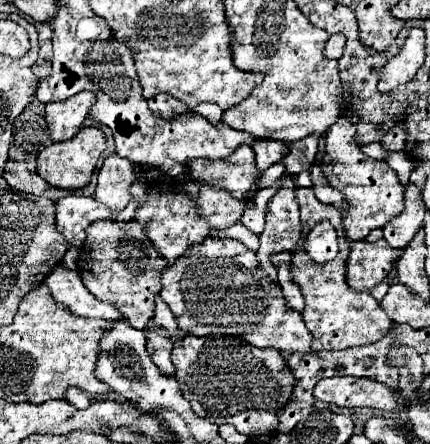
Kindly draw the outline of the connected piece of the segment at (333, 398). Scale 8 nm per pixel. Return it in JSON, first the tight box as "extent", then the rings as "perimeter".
{"extent":[314,377,396,411],"perimeter":[[[366,377],[321,379],[314,387],[314,397],[338,407],[374,407],[384,411],[392,411],[396,407],[396,391]]]}

